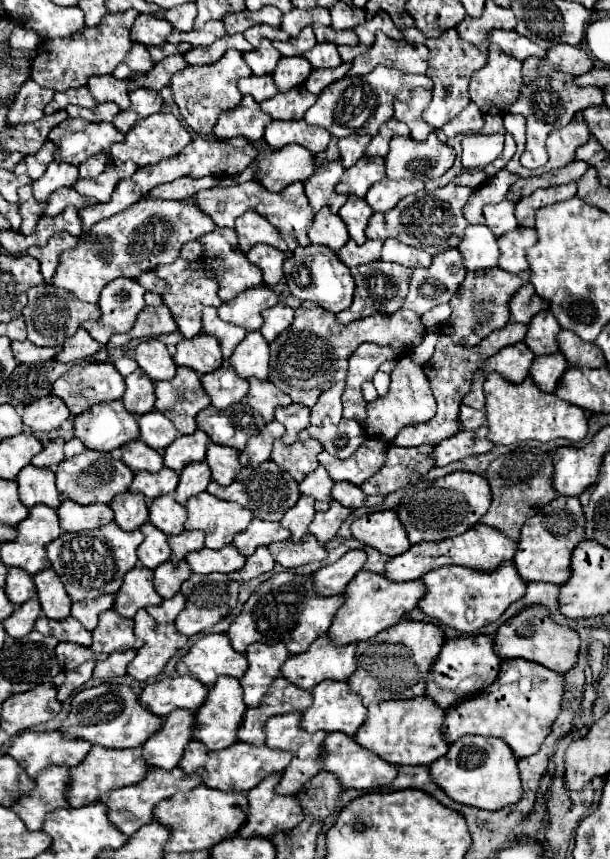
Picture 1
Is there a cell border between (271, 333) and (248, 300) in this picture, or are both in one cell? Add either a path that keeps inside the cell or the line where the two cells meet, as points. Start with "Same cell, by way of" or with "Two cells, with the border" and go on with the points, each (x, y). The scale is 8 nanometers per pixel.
Two cells, with the border (260, 330), (264, 323), (262, 312), (265, 309), (270, 309), (271, 307), (274, 307), (282, 298)

